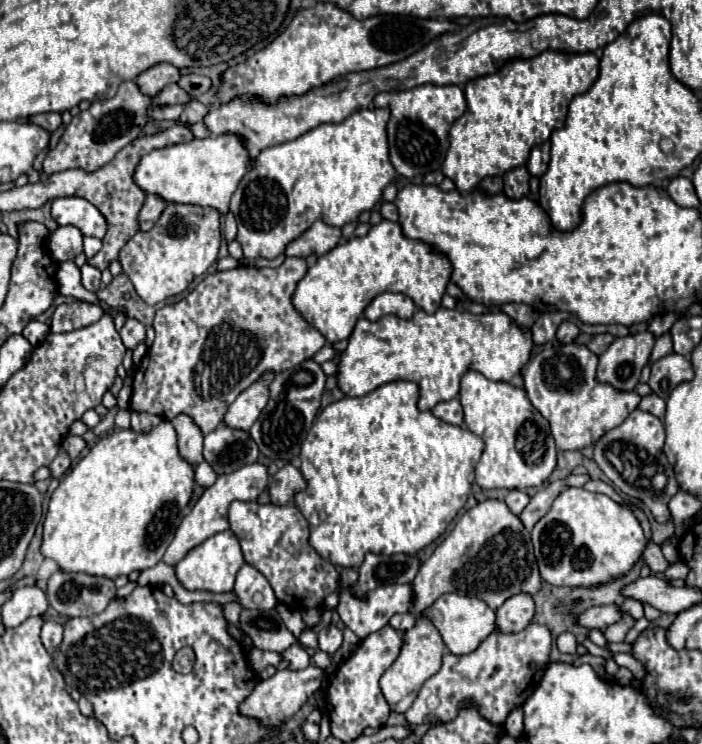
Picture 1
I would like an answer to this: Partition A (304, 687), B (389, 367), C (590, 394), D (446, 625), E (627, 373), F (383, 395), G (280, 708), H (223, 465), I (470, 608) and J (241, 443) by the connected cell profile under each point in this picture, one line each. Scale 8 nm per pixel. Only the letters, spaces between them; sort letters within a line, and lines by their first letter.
A G
B
C
D I
E
F
H J

